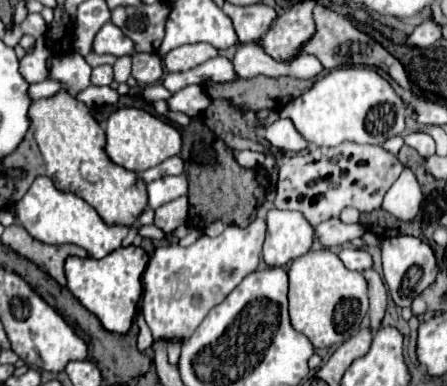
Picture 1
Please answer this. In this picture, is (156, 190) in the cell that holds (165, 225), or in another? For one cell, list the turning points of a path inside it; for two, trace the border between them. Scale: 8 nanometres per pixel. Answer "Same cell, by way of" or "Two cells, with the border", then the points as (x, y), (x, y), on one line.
Two cells, with the border (155, 211), (159, 206), (163, 206), (163, 204), (175, 200), (175, 198), (188, 195)

